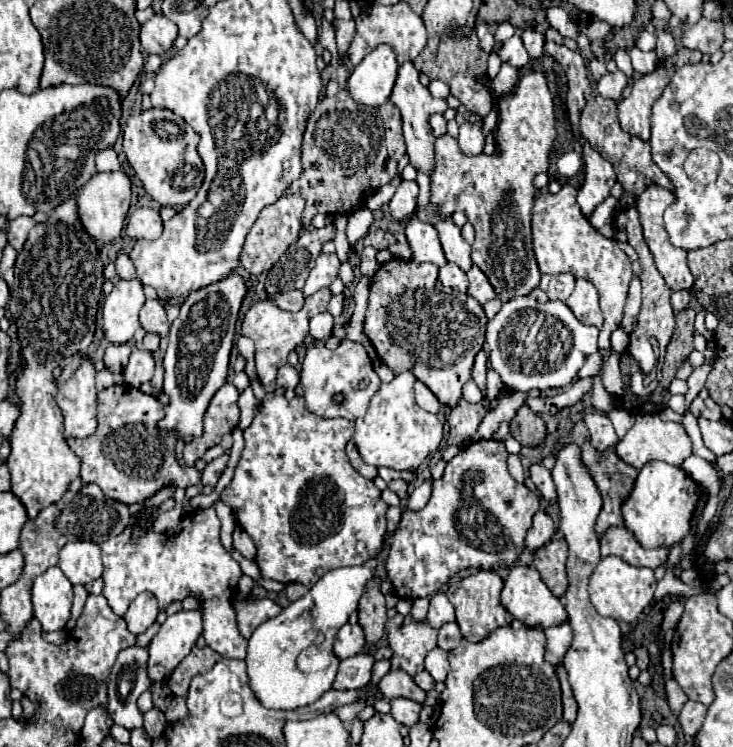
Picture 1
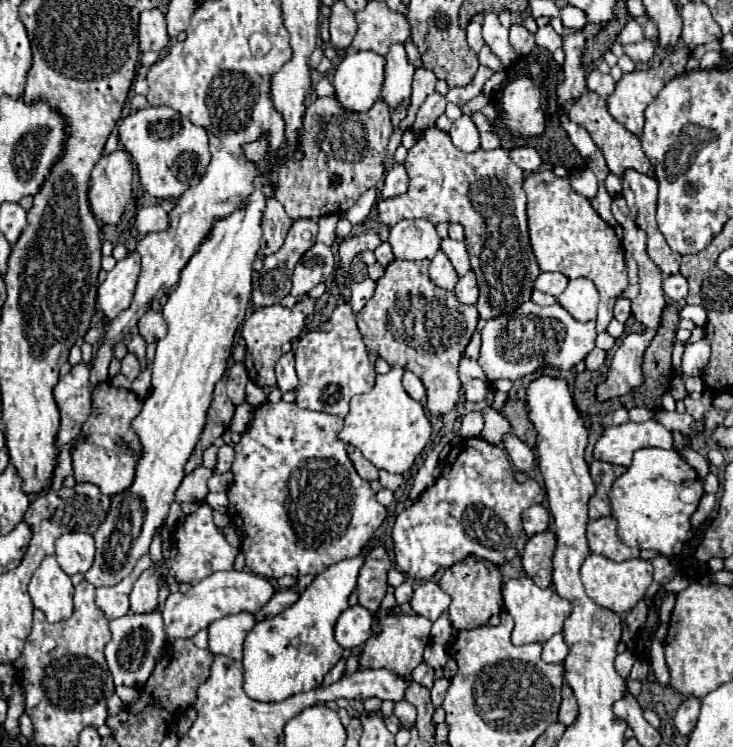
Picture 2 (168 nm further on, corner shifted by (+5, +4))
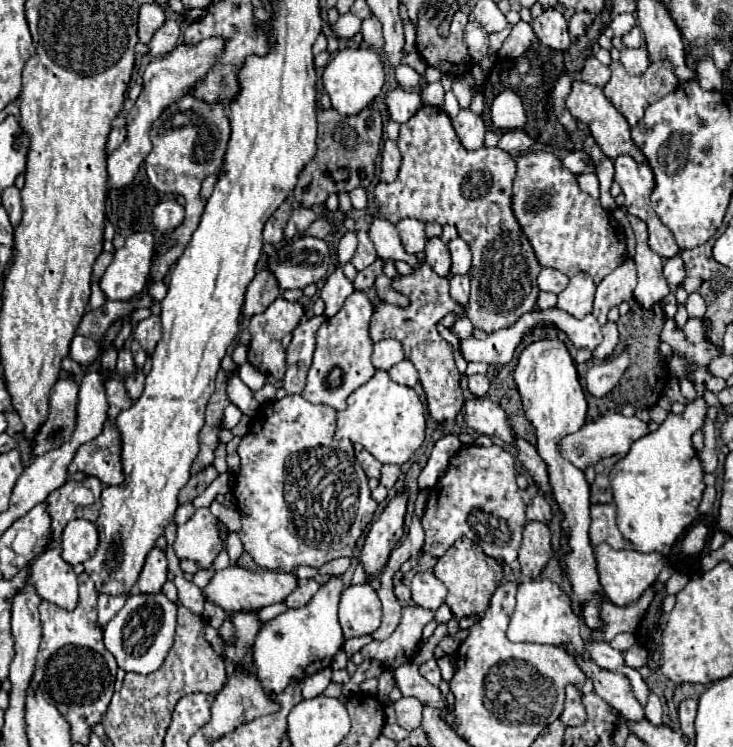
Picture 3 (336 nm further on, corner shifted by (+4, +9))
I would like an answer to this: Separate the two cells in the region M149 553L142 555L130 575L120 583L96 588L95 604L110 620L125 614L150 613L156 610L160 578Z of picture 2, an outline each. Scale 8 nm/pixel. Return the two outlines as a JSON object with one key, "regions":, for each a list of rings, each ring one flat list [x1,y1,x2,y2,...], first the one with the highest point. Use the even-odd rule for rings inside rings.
{"regions":[[[147,552,146,555,142,555,137,560,137,564,130,575,123,578,120,583,96,588,95,604,105,613,107,618,113,620,128,614,129,596,133,585,141,573,150,568,155,569,156,567]],[[153,568,143,571,134,583,129,596,128,614,150,613,156,610,160,578]]]}

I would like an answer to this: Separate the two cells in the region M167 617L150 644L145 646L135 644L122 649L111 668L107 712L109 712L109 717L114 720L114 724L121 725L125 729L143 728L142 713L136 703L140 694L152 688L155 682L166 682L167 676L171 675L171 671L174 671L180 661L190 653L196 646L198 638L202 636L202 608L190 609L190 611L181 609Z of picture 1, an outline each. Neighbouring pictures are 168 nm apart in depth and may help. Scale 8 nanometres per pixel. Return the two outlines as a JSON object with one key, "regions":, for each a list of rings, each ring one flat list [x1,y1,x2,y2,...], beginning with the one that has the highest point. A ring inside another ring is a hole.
{"regions":[[[202,608,181,609,167,617,149,644,148,676,154,682,166,682,203,633]],[[149,644,145,646,132,645,122,649,117,655,117,659,111,668,108,688,108,705,107,712,109,717,114,720,114,724,131,730,143,728,142,713,138,709,137,701,140,694,147,689,152,688,154,681,148,676,148,659,149,659]]]}

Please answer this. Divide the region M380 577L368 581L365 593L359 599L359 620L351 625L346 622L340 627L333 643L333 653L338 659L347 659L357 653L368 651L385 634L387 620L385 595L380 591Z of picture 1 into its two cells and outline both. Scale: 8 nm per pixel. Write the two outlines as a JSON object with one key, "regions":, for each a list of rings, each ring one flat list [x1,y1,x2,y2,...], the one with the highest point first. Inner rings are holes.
{"regions":[[[372,577,366,585,365,593,359,599,357,623,361,624,366,637,365,651,368,651,385,634,387,608,385,595,380,591,381,583,383,581,380,577]],[[346,622,340,627,333,643,333,653,338,659,347,659,365,651,366,637,361,624]]]}

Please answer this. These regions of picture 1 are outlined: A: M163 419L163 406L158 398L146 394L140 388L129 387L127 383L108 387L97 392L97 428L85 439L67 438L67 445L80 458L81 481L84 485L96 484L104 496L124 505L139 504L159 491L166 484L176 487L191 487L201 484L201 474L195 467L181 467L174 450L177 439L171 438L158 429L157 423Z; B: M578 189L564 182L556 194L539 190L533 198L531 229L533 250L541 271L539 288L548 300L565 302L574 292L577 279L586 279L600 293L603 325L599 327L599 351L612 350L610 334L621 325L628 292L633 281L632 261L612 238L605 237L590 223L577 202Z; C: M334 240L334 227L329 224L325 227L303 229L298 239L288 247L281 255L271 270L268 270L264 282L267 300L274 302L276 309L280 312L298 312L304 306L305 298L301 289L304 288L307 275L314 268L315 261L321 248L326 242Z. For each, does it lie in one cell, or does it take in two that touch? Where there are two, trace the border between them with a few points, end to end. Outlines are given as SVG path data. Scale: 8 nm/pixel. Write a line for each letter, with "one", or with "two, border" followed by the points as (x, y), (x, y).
A: one
B: two, border (541, 274), (569, 272), (576, 279)
C: two, border (300, 290), (293, 289), (278, 292), (272, 297), (272, 300)

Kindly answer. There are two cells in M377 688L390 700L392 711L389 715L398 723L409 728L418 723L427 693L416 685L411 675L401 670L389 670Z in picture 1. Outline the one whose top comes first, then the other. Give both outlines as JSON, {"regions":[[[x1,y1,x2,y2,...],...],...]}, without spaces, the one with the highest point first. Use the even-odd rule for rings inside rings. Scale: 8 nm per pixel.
{"regions":[[[389,670,389,673,378,682,377,688,383,697,389,700,403,697,412,699,422,706,426,701,426,691,416,685,411,675,401,670]],[[403,697,391,699,390,703,392,705,392,711,389,715,392,715,398,723,409,728,412,727,412,725,415,725,415,723,418,723,420,711,423,707,420,703]]]}

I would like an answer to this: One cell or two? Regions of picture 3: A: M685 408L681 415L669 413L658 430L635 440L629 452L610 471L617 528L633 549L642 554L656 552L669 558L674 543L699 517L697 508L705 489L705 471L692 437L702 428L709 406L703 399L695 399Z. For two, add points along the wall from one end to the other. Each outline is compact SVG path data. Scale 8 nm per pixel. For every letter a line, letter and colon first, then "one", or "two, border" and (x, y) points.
A: one

